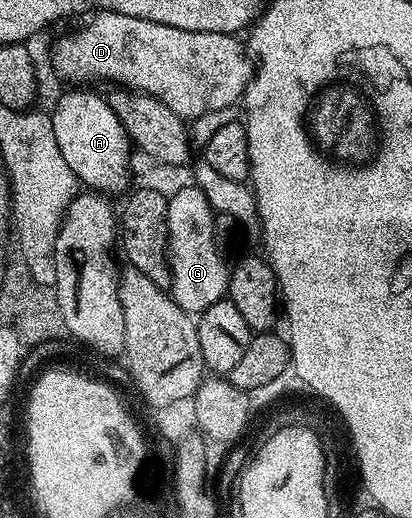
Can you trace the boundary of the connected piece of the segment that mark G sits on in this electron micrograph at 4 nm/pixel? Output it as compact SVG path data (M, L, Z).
M191 184L182 188L168 199L168 261L172 268L172 284L170 293L173 300L193 316L198 316L210 308L215 302L221 301L228 292L229 267L224 267L225 255L216 247L216 237L214 236L214 224L217 215L212 209L210 200L195 186Z

